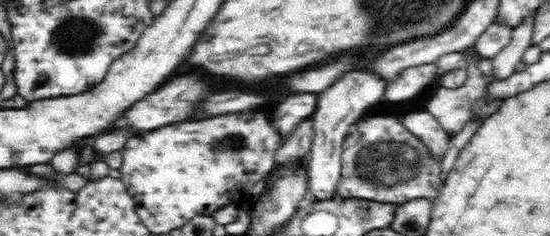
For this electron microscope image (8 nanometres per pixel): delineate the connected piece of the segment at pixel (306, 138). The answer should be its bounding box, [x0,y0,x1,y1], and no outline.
[271,118,314,172]

